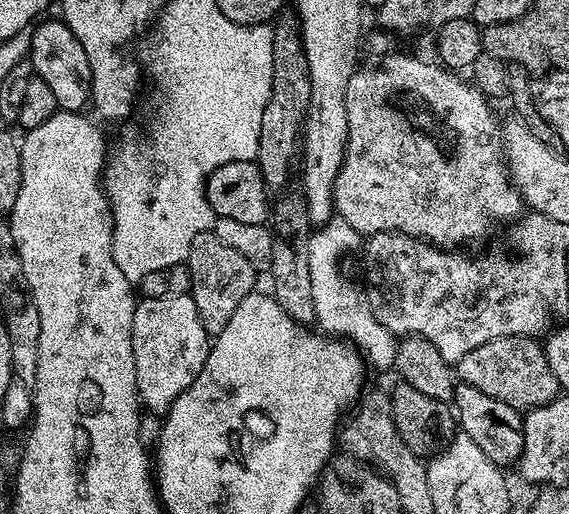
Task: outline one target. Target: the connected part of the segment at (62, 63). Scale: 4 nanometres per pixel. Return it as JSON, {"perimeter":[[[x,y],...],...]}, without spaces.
{"perimeter":[[[44,20],[33,28],[27,59],[33,64],[36,79],[47,82],[51,94],[55,94],[60,111],[81,112],[84,104],[86,107],[93,95],[93,71],[89,65],[87,50],[81,45],[79,38],[71,34],[64,20]]]}

